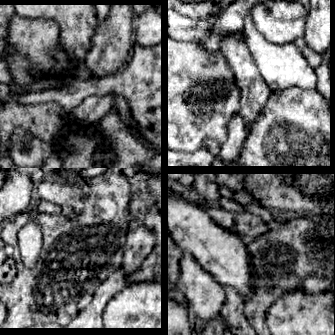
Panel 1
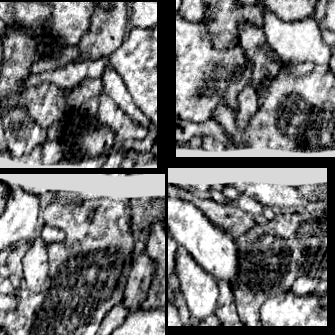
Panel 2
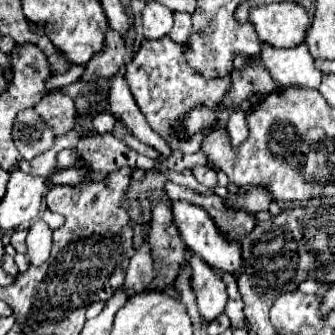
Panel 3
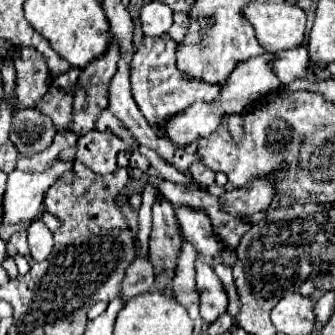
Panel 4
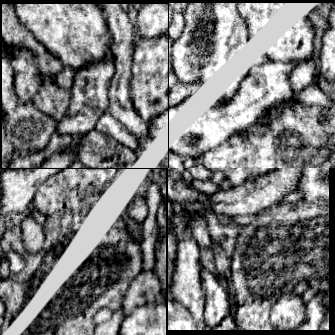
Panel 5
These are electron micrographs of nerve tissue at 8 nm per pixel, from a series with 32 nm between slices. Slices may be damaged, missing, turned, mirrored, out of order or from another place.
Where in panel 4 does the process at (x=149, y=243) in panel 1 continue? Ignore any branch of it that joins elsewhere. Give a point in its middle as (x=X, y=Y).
(x=139, y=280)

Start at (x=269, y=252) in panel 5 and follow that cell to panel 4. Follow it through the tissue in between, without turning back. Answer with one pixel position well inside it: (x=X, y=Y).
(x=321, y=242)

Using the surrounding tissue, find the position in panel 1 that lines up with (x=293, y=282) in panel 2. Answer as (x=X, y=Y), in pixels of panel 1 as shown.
(x=299, y=285)

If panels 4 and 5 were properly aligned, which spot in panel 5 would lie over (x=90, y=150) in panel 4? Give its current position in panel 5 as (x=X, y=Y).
(x=87, y=149)

